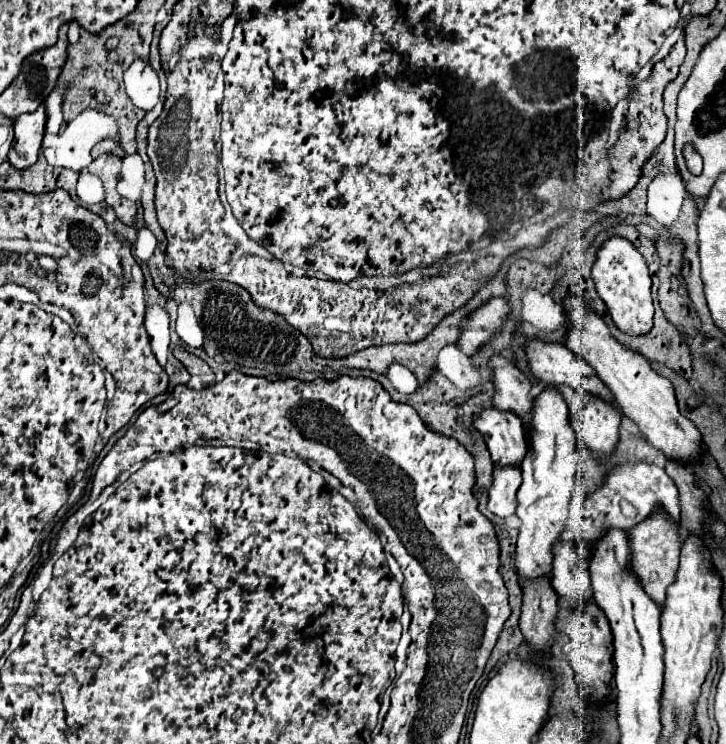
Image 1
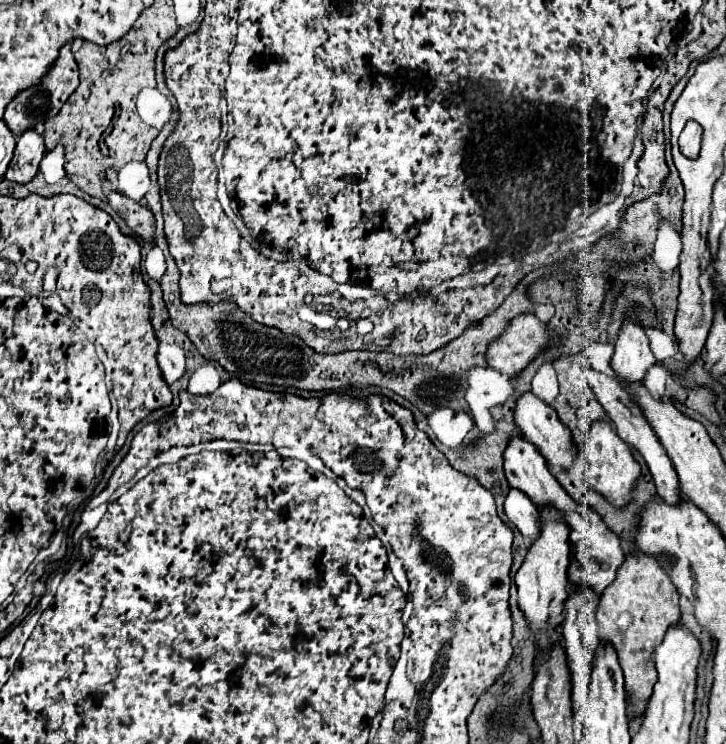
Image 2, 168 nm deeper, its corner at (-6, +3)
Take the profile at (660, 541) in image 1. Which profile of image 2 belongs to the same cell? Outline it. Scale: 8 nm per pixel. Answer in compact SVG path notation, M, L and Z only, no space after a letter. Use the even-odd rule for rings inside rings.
M633 552L625 558L623 566L617 572L615 582L605 588L597 606L597 638L605 646L613 646L619 666L625 676L627 692L627 714L629 720L637 720L645 714L647 702L651 698L651 688L657 680L657 672L649 660L651 648L661 644L661 638L671 626L677 626L681 620L679 612L679 594L669 576L663 572L659 562L653 556L643 552Z

